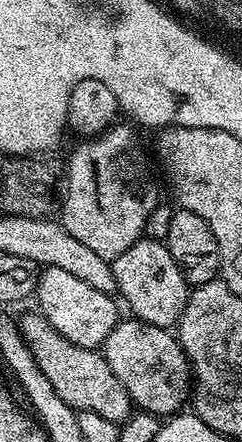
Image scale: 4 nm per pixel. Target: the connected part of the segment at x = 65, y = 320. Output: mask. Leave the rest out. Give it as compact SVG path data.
M49 266L40 273L38 298L38 313L47 318L52 328L65 336L65 340L81 348L99 350L109 332L113 332L115 325L121 321L120 303L112 295L97 292L97 288L85 284L85 280L77 280L77 276L61 268Z

